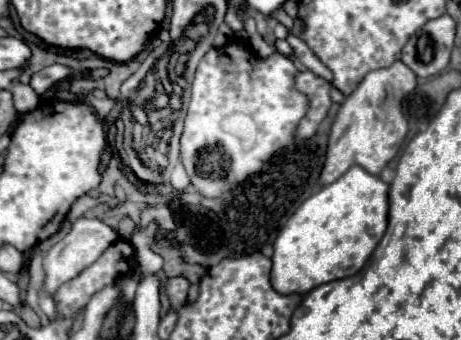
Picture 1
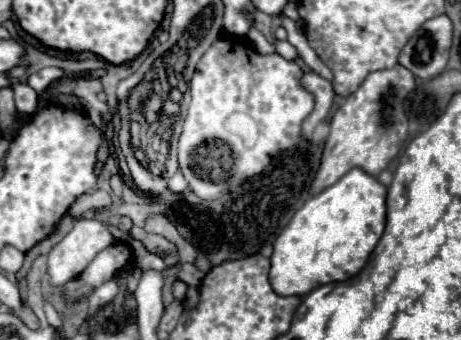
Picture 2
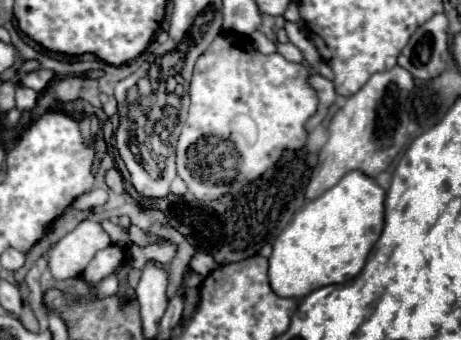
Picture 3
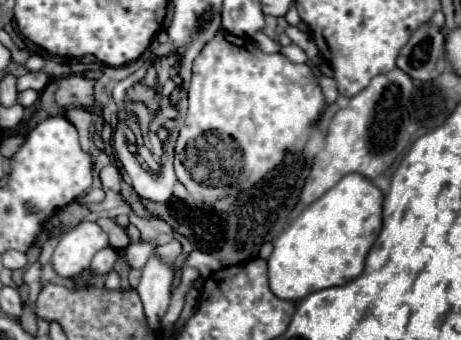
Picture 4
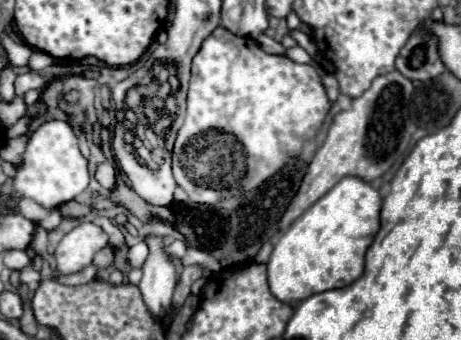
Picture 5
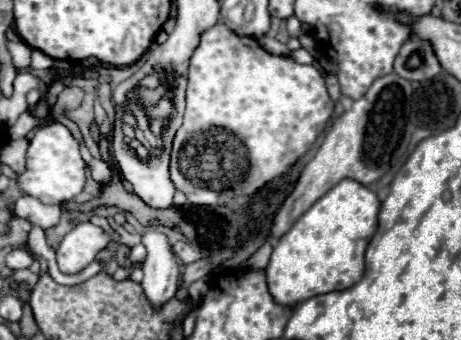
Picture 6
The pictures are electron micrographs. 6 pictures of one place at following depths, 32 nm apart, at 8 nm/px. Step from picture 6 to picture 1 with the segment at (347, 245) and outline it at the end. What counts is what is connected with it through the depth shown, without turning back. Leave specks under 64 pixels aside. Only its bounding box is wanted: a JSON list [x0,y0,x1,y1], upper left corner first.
[272,166,388,294]

